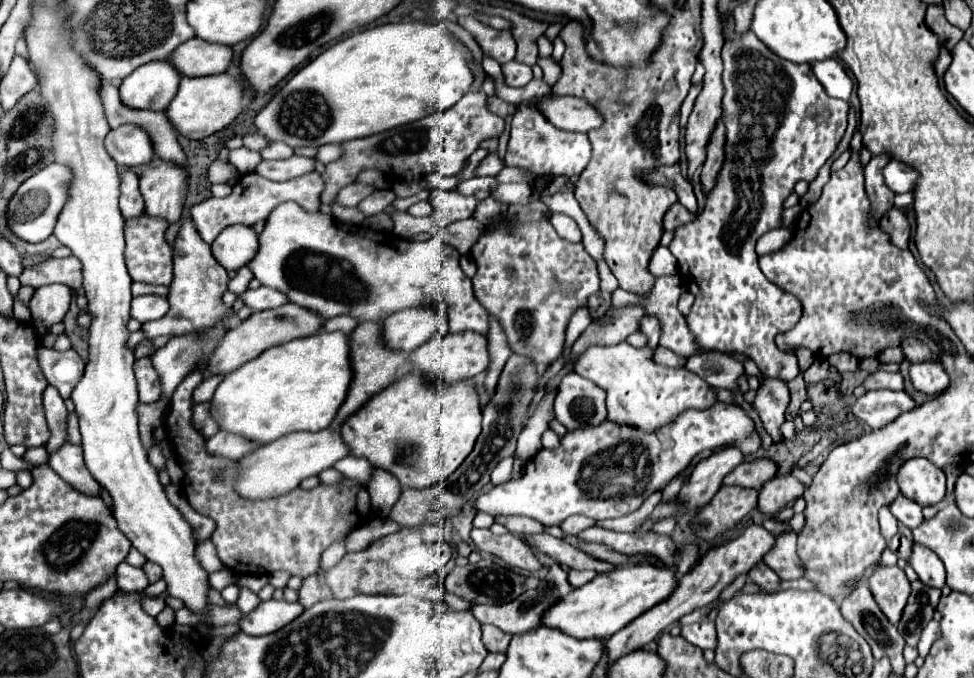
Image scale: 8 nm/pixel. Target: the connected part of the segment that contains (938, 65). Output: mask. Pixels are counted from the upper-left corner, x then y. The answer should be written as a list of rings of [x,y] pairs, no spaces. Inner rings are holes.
[[[942,46],[942,48],[940,48],[940,52],[938,52],[938,58],[934,60],[934,72],[936,72],[938,80],[942,80],[942,76],[944,76],[944,70],[950,66],[950,60],[952,60],[952,56],[950,56],[950,50]]]

